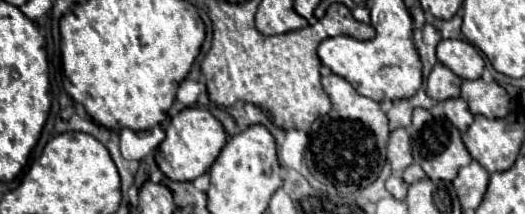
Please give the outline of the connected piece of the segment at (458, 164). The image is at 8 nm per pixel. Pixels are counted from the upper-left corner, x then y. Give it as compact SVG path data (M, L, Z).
M417 108L413 112L413 124L407 128L407 132L411 134L413 140L413 158L415 162L425 170L425 174L433 180L433 182L451 182L459 168L467 166L473 158L467 152L467 148L461 142L461 134L459 130L445 118L435 118L429 110L421 110Z

